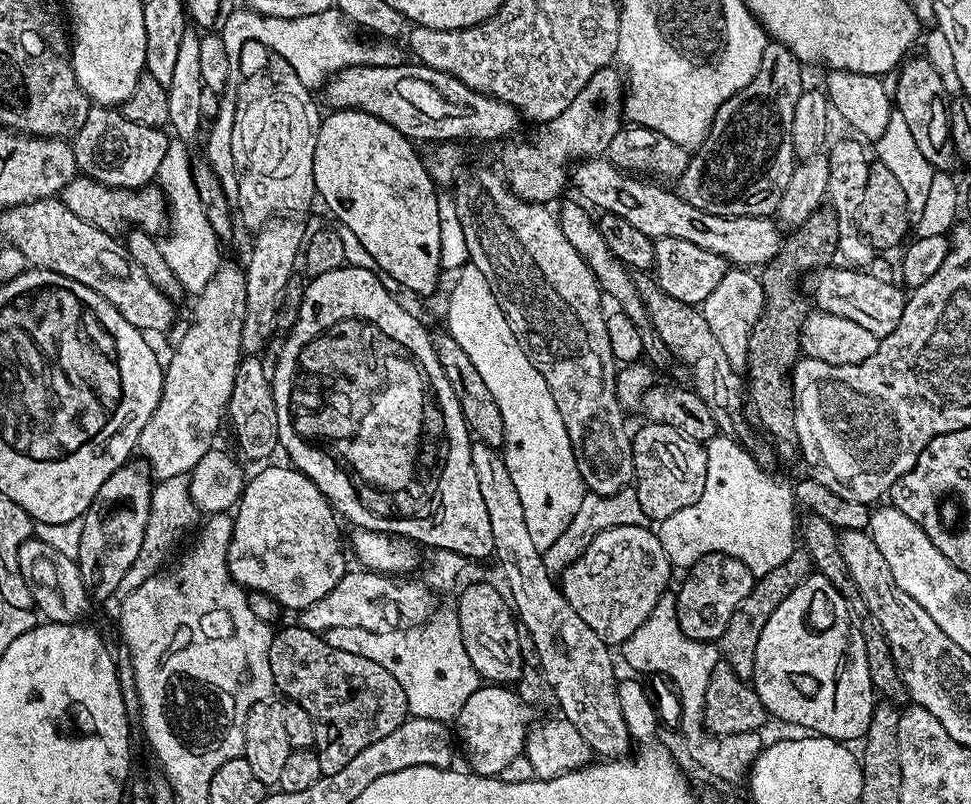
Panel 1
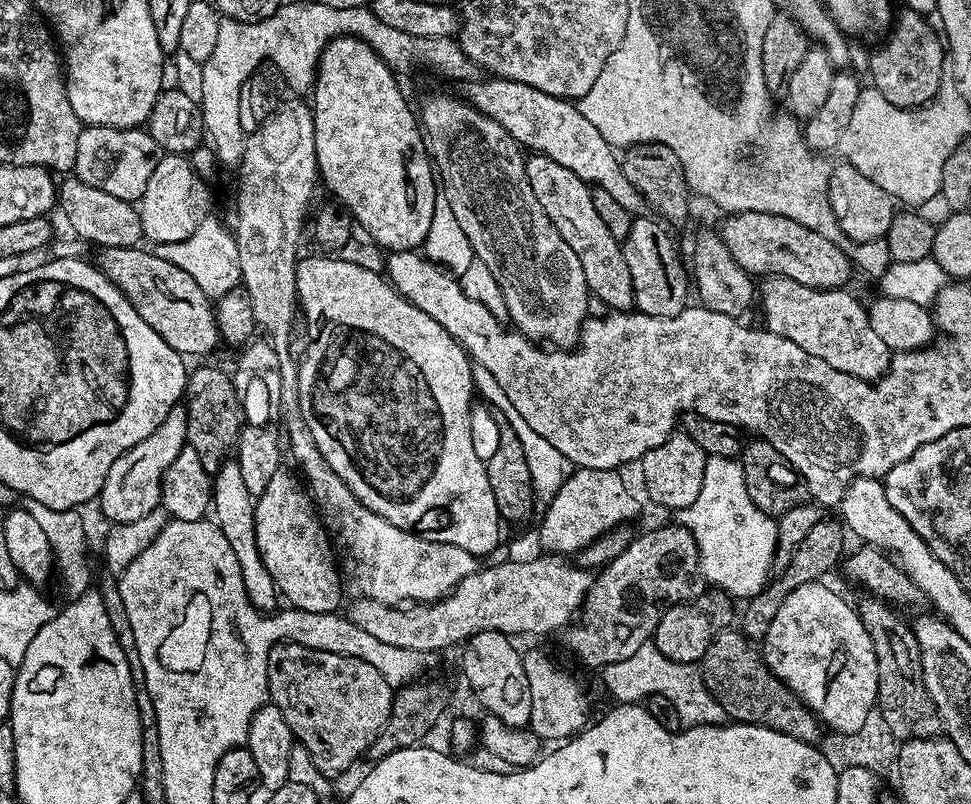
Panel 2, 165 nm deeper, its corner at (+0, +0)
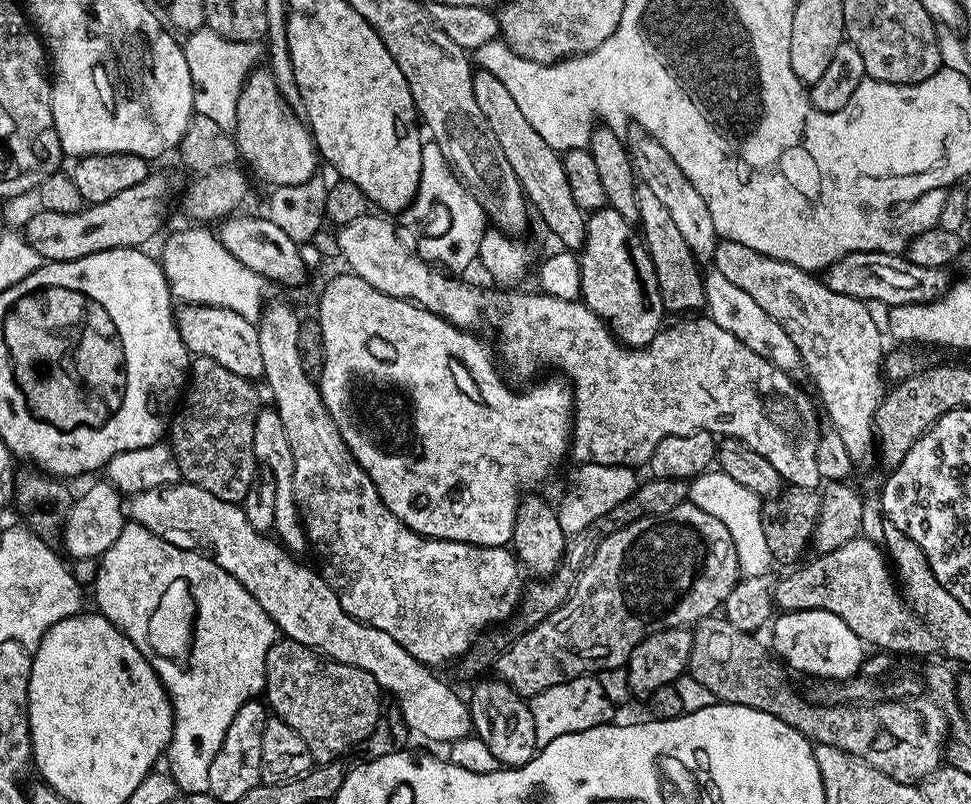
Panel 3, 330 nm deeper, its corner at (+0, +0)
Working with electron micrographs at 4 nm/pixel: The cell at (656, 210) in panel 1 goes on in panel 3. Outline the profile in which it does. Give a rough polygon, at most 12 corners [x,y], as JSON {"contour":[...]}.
{"contour":[[895,251],[846,254],[822,272],[834,294],[931,304],[943,268]]}

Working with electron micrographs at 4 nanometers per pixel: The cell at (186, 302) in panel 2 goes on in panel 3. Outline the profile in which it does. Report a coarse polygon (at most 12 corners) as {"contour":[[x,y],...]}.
{"contour":[[184,304],[176,329],[193,357],[263,377],[253,321],[222,306]]}

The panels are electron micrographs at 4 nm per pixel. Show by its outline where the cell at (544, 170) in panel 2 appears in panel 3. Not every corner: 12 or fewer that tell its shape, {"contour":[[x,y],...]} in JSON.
{"contour":[[489,70],[472,73],[478,102],[541,222],[583,248],[586,213],[561,153],[526,122]]}

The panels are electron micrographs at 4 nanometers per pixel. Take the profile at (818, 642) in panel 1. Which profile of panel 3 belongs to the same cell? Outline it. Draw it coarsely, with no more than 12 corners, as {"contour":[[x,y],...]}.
{"contour":[[830,610],[780,612],[771,647],[793,673],[851,680],[864,641]]}

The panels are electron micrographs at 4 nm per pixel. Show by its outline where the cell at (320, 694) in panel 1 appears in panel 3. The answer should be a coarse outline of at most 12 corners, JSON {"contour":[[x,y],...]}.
{"contour":[[287,638],[266,704],[329,764],[382,718],[366,670]]}

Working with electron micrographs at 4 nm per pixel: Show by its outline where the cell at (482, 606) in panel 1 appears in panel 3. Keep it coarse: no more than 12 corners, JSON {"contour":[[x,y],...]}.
{"contour":[[499,678],[470,696],[474,736],[500,766],[538,749],[529,701]]}

